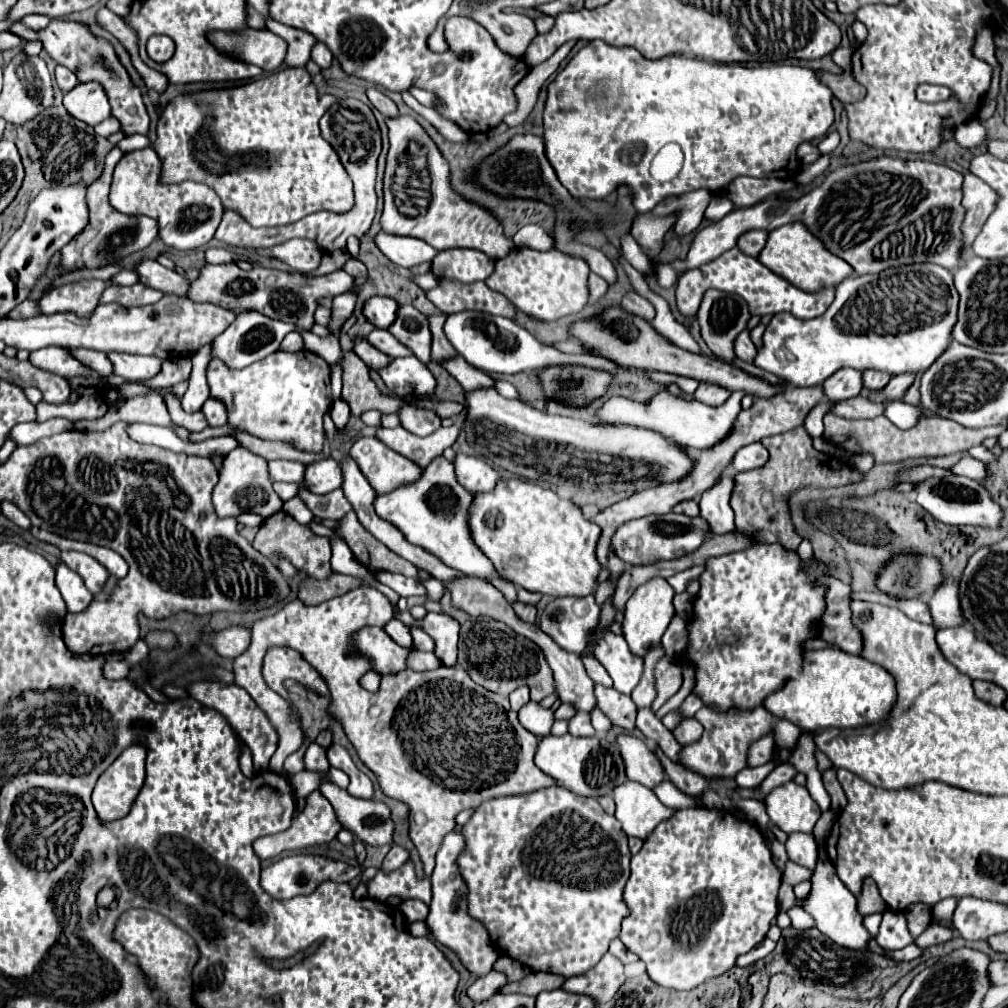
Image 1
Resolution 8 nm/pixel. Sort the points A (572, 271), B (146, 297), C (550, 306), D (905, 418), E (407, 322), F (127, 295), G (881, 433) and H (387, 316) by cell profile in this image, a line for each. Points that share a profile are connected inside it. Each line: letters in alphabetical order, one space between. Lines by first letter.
A C
B F
D
E
G
H

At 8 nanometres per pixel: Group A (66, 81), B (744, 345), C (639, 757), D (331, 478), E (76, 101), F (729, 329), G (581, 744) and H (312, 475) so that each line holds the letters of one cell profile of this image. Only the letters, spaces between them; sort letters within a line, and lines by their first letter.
A
B
C
D H
E
F
G

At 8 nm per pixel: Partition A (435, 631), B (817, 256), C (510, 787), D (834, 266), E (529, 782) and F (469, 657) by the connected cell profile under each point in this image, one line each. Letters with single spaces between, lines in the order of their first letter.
A
B D
C E
F

